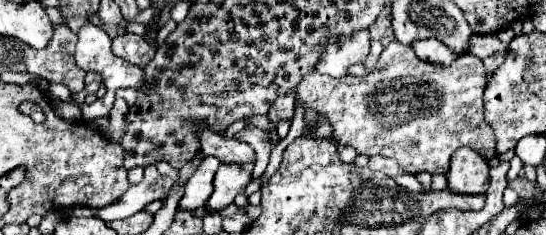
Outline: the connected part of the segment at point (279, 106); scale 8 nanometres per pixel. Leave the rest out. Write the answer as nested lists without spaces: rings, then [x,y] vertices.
[[[291,91],[291,93],[287,93],[285,97],[279,97],[279,99],[273,103],[273,107],[269,109],[267,117],[271,119],[271,129],[269,129],[267,133],[269,133],[271,139],[279,139],[277,133],[275,133],[275,125],[277,125],[279,119],[291,119],[291,117],[293,117],[293,105],[295,105],[295,93]]]

